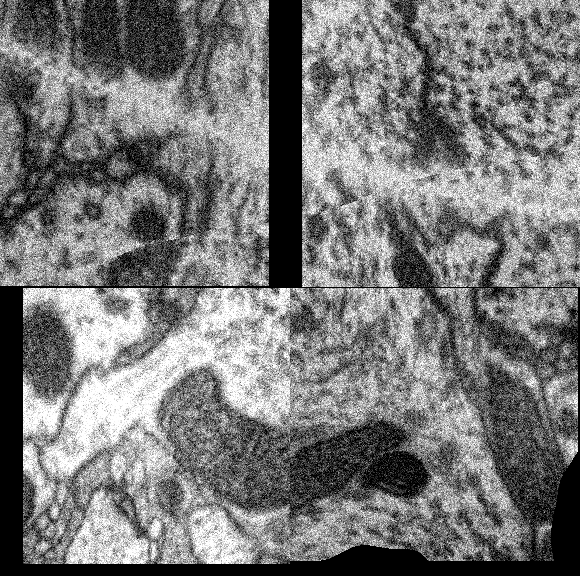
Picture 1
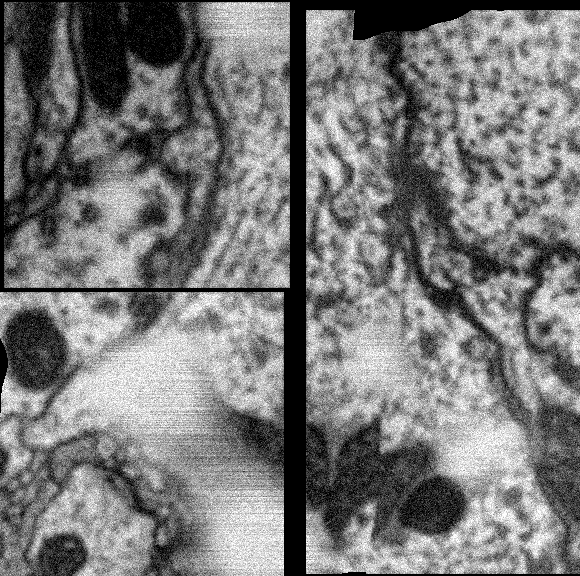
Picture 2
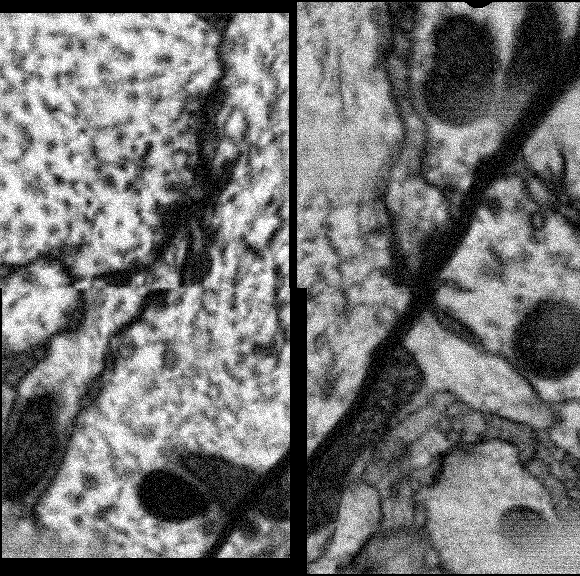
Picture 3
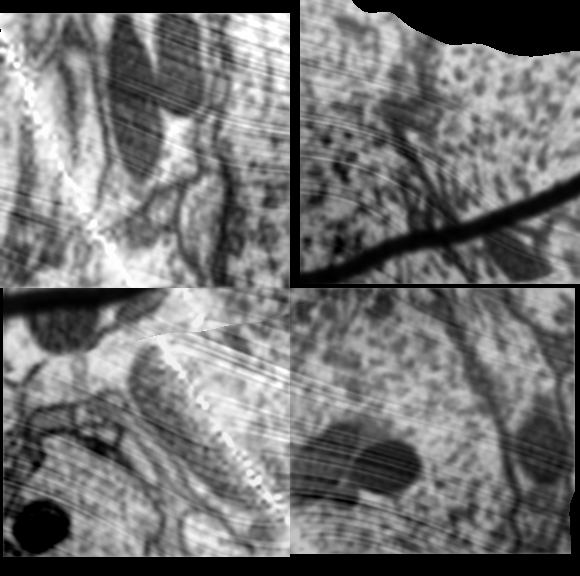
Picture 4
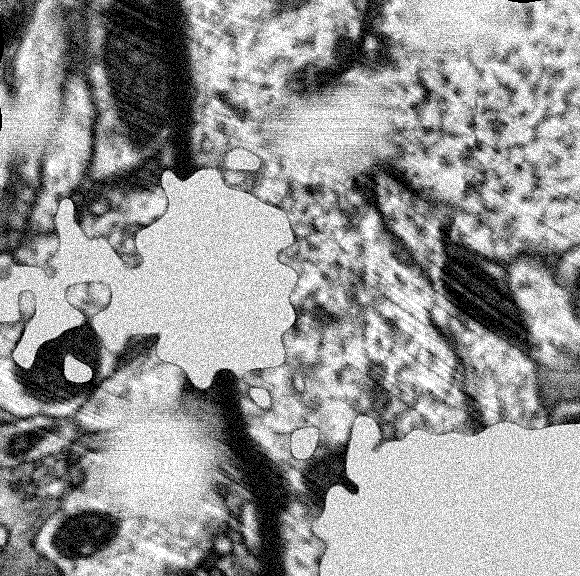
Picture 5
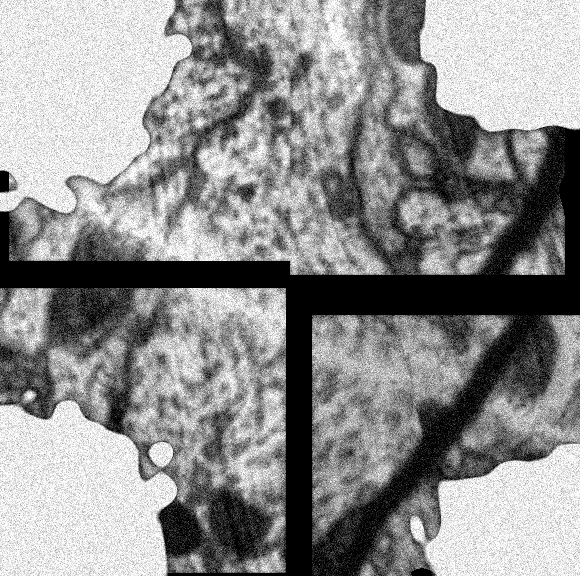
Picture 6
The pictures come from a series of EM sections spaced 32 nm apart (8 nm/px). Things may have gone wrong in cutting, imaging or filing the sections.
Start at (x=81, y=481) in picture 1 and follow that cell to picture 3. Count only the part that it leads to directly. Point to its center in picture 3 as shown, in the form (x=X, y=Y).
(x=521, y=435)

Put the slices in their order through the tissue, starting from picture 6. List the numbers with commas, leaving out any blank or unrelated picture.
6, 5, 4, 3, 2, 1

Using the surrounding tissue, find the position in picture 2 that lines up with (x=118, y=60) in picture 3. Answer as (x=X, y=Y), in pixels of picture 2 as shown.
(x=482, y=65)

